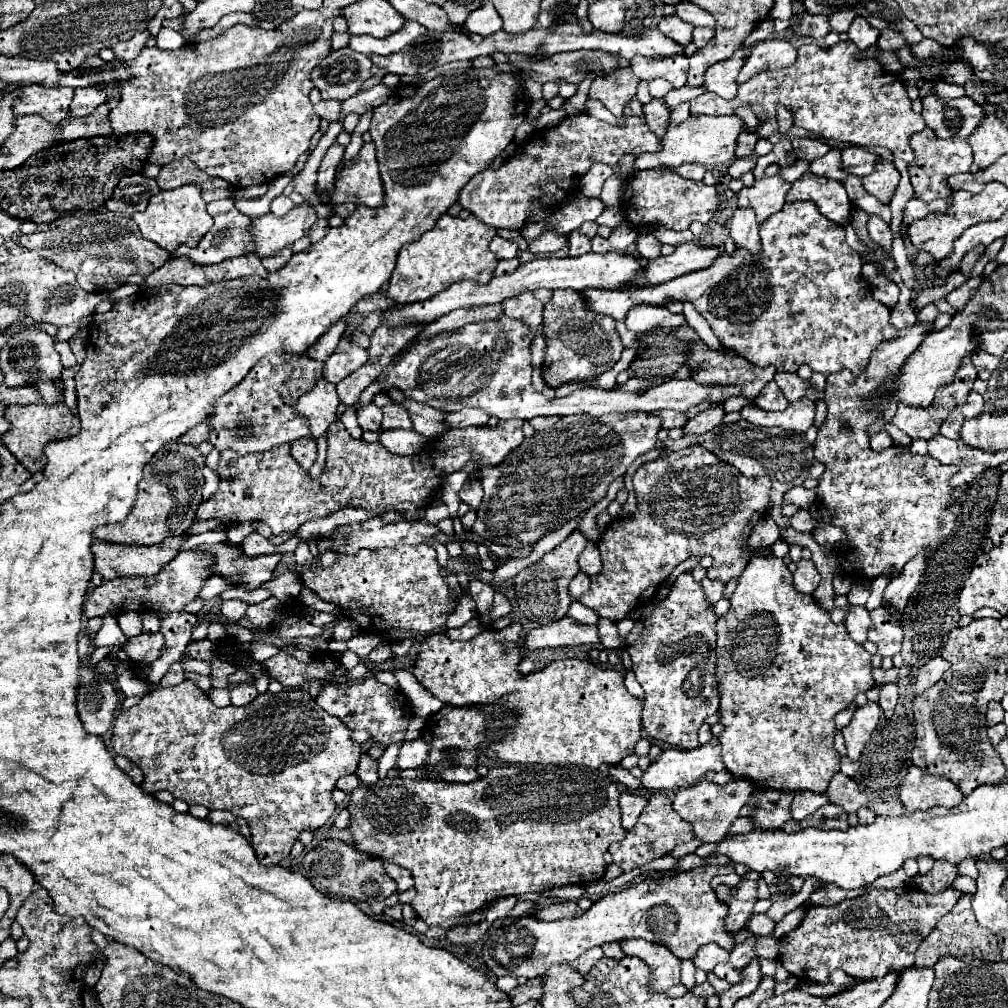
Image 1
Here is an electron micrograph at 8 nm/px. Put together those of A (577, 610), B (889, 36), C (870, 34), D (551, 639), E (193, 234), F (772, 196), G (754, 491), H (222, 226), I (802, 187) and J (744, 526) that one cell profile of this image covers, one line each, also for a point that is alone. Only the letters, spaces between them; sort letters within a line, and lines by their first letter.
A
B
C
D
E
F
G J
H
I

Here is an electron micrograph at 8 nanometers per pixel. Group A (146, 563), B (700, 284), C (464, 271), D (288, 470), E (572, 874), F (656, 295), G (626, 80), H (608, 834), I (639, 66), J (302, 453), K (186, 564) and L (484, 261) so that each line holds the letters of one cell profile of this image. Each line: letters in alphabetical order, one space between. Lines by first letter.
A
B F
C L
D
E H
G
I
J
K

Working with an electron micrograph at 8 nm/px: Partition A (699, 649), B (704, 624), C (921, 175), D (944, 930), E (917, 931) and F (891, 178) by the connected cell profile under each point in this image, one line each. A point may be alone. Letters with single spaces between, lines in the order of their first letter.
A B
C
D
E
F

